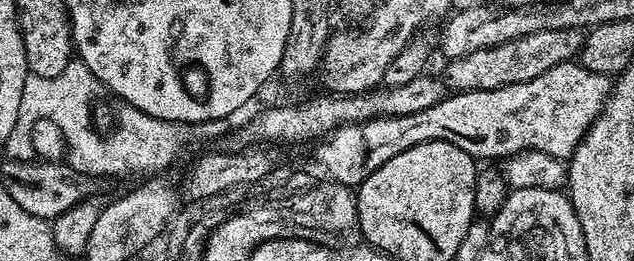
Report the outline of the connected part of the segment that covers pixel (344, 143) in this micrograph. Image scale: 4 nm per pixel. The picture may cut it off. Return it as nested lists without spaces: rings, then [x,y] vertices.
[[[577,60],[565,61],[528,83],[512,83],[499,89],[467,89],[454,91],[442,98],[440,103],[428,107],[428,111],[416,111],[416,115],[399,117],[374,117],[371,121],[361,121],[355,125],[341,125],[340,128],[323,137],[313,146],[314,161],[323,169],[325,176],[338,184],[357,187],[372,171],[384,167],[388,159],[396,159],[404,151],[429,141],[447,141],[469,157],[500,157],[507,159],[517,153],[540,151],[561,159],[568,159],[574,149],[584,139],[592,123],[602,113],[602,106],[610,95],[611,78],[596,71],[588,71]]]

